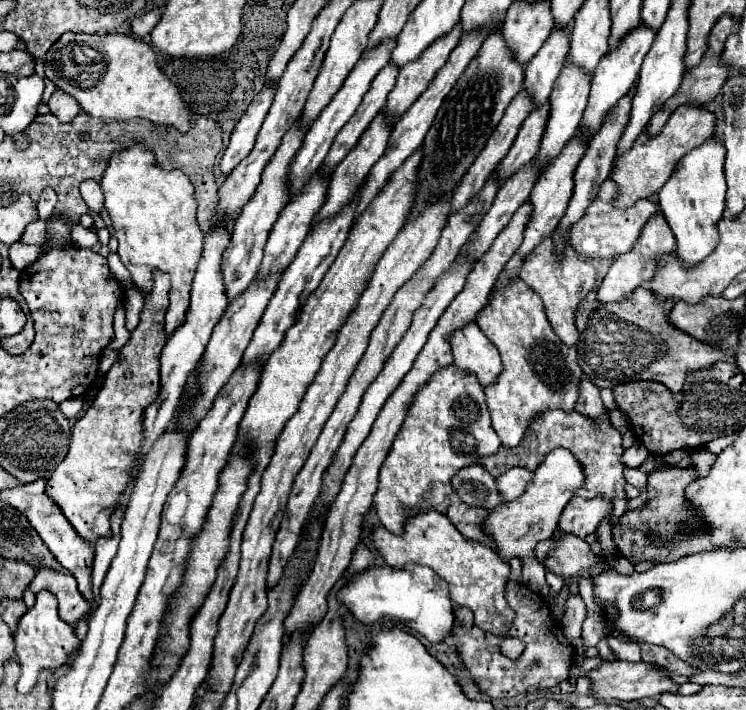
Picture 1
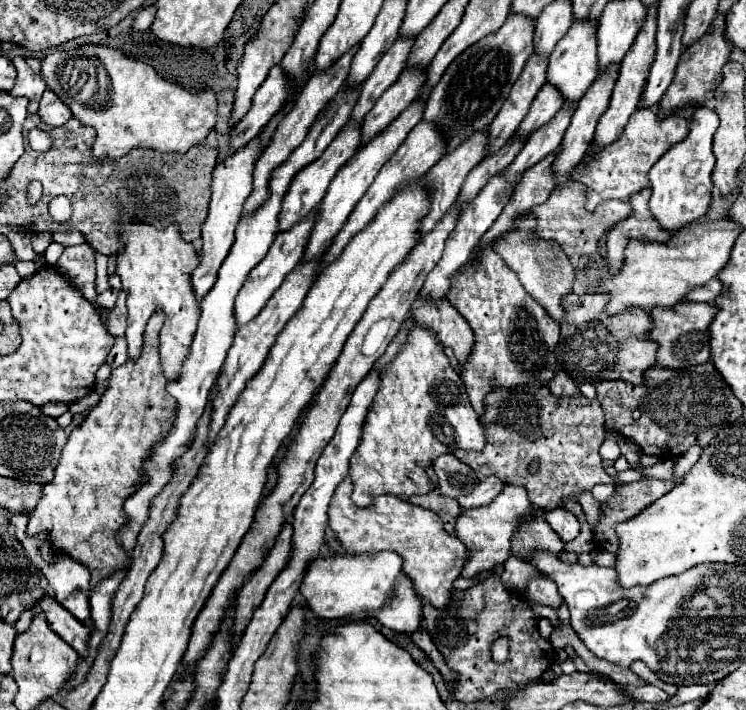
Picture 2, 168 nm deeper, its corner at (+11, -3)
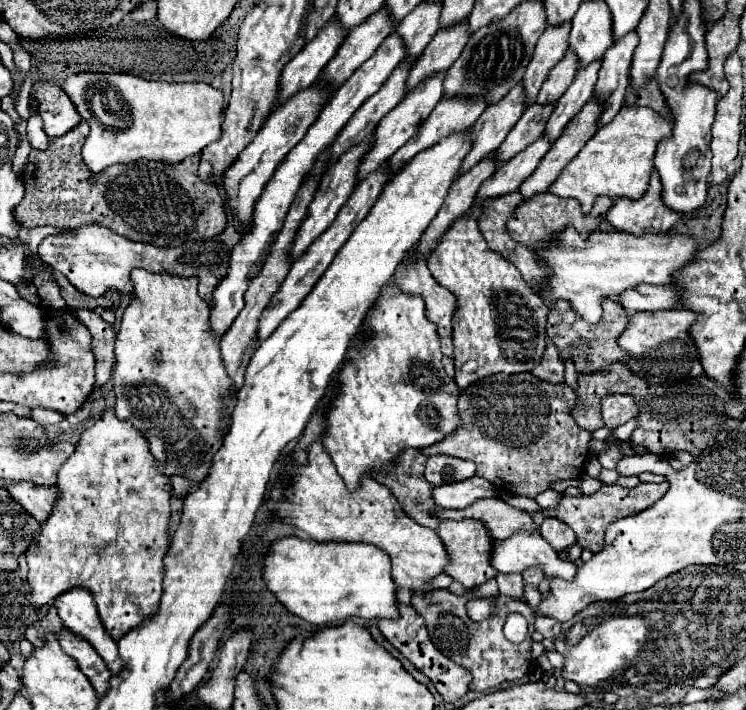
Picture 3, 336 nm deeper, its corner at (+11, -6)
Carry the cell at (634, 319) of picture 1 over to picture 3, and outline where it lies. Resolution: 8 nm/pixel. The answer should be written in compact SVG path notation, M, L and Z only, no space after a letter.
M557 300L555 306L549 310L547 316L547 336L553 340L553 344L559 348L563 360L573 360L577 366L577 372L597 372L607 368L613 362L621 362L627 354L617 348L617 338L627 328L627 314L621 308L621 304L613 300L603 300L603 320L597 324L585 322L565 300Z

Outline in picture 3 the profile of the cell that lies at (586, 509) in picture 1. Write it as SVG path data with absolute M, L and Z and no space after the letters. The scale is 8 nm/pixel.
M547 518L543 524L541 524L541 536L557 550L565 550L569 546L575 544L575 532L565 524L565 522L559 522L555 518Z

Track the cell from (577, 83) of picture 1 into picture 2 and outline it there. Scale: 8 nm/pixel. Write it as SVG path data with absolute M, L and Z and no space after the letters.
M575 21L567 35L557 43L555 51L549 57L547 67L547 83L553 85L565 105L577 105L577 101L585 95L589 85L597 79L597 33L595 27L587 21Z

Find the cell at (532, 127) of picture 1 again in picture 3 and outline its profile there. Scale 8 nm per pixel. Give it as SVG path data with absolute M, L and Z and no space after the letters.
M567 50L567 56L547 74L535 102L537 104L555 102L569 88L569 84L575 78L575 72L577 72L577 56L573 56L573 52Z

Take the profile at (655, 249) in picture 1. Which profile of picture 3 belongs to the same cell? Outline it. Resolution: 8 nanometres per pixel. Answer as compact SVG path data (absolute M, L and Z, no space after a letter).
M655 170L651 172L649 190L643 194L643 198L617 198L607 212L607 220L617 230L635 236L669 232L679 218L679 212L673 212L661 204L661 180Z

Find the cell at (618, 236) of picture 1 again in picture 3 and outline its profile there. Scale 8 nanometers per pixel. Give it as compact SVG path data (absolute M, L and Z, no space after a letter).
M543 192L543 194L537 194L529 200L523 200L515 212L511 214L511 218L507 220L507 232L509 236L513 236L513 240L525 244L525 246L537 246L537 244L545 244L555 232L561 232L561 228L565 228L567 224L573 224L577 228L577 232L583 232L585 236L595 232L603 220L603 216L607 214L609 206L613 204L611 198L607 196L599 196L595 200L595 206L589 214L583 214L581 212L581 206L577 200L573 198L559 198L551 192Z

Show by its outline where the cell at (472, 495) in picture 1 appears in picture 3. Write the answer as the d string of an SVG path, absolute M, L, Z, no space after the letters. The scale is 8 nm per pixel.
M431 456L427 458L427 468L425 468L425 478L431 484L447 484L447 482L459 482L465 478L475 476L475 464L461 460L461 458L451 458L451 456Z

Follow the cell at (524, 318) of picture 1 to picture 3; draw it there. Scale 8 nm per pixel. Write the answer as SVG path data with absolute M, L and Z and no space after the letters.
M459 216L453 222L453 228L449 228L449 234L445 234L445 240L441 240L441 248L437 248L433 256L429 256L427 268L431 270L431 276L443 288L453 292L457 298L457 310L453 318L453 344L455 344L453 360L455 360L455 382L461 390L491 374L497 372L517 374L533 370L539 364L541 354L545 352L547 346L545 320L549 308L523 280L521 272L509 260L489 250L485 238L477 228L477 220L465 220L465 216Z

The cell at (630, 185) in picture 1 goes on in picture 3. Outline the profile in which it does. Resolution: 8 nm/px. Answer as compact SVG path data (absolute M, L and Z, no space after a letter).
M623 106L617 116L609 124L605 124L605 128L599 128L595 136L581 148L581 152L563 168L555 184L549 186L549 192L561 198L579 200L585 214L589 214L591 204L597 196L625 196L631 200L639 200L649 186L655 148L663 138L671 136L671 130L673 122L661 118L651 108Z

